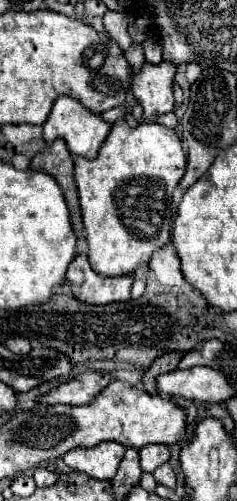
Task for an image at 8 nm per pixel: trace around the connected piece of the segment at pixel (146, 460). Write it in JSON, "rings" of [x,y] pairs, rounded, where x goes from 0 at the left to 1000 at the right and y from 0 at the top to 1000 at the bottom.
{"rings":[[[620,888],[586,896],[586,912],[595,912],[595,936],[603,940],[646,940],[671,928],[705,924],[722,912],[722,900],[705,888]]]}

